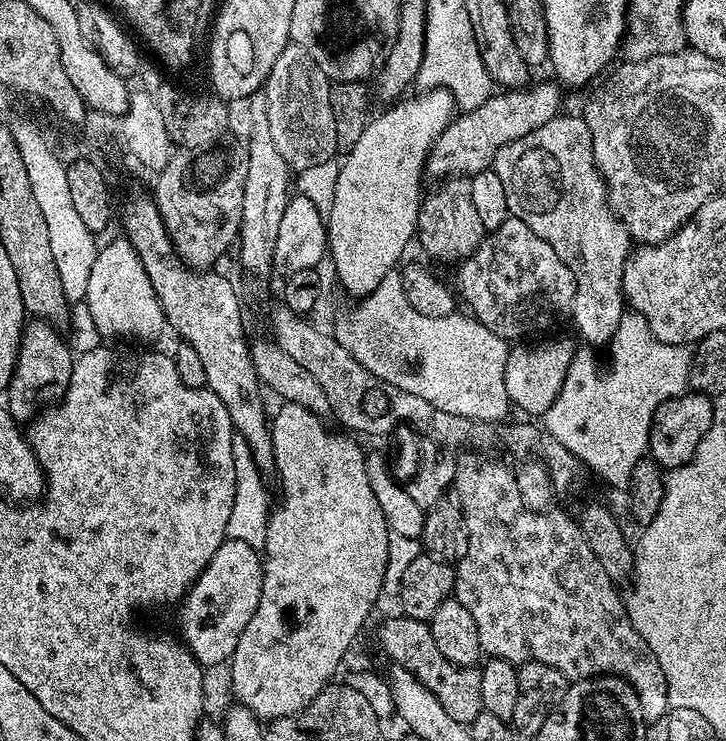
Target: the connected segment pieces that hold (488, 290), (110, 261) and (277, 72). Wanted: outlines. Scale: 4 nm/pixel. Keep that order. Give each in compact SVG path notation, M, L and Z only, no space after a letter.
M509 215L498 230L487 233L484 240L464 260L459 261L456 284L459 295L468 302L471 315L486 330L498 334L505 342L520 342L534 330L540 330L560 316L569 315L573 306L576 283L570 268L562 262L554 248L531 230L526 222Z
M126 238L119 239L110 241L105 248L103 245L94 258L94 266L90 270L90 286L86 286L90 318L94 318L94 326L100 331L101 337L156 340L160 331L166 328L158 294L154 294L154 286L150 286L150 278L146 278L146 270L142 270L142 262L132 243Z
M290 42L286 50L278 54L278 62L274 62L262 89L262 112L268 118L270 138L274 146L278 146L278 154L282 154L289 169L317 166L337 155L334 110L330 110L332 85L333 81L302 46Z

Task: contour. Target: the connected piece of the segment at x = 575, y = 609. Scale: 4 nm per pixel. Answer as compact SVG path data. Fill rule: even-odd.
M464 450L459 453L460 457L455 457L456 482L454 485L455 499L459 500L460 507L464 510L464 525L468 531L468 549L466 554L455 561L456 587L454 598L470 610L474 617L474 626L478 626L478 642L481 653L498 660L509 660L511 664L521 665L528 661L545 663L560 671L568 682L577 680L589 680L592 676L618 676L631 686L640 703L640 716L653 722L662 718L670 709L668 703L668 691L666 690L666 676L662 674L662 666L658 666L658 658L650 650L647 642L634 630L634 626L628 617L628 605L623 595L616 593L617 581L603 570L602 564L594 556L594 551L590 548L590 542L584 537L584 532L580 529L579 523L572 520L564 512L529 512L522 502L522 494L518 494L518 482L515 471L510 467L503 468L496 460L487 460L484 456L479 456L476 450Z

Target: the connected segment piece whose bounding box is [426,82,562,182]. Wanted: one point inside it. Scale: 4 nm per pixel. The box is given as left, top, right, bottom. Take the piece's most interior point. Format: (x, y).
(470, 143)

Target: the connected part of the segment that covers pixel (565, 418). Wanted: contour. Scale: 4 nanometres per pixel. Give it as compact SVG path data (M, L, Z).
M625 311L618 322L618 330L610 341L612 348L612 365L603 376L596 365L596 356L591 347L577 351L570 362L570 370L564 379L562 390L556 401L543 413L543 427L547 435L553 436L566 450L570 450L579 458L581 465L593 470L602 479L616 488L627 489L631 483L634 466L645 459L650 438L650 422L654 410L671 396L679 396L688 388L688 371L692 365L692 352L682 344L667 344L648 329L646 318L639 312Z

